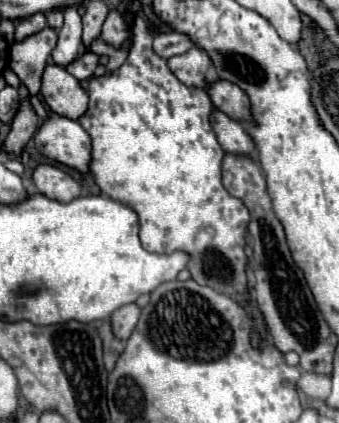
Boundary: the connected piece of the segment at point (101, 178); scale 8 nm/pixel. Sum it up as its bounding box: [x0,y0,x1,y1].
[80,16,262,320]

